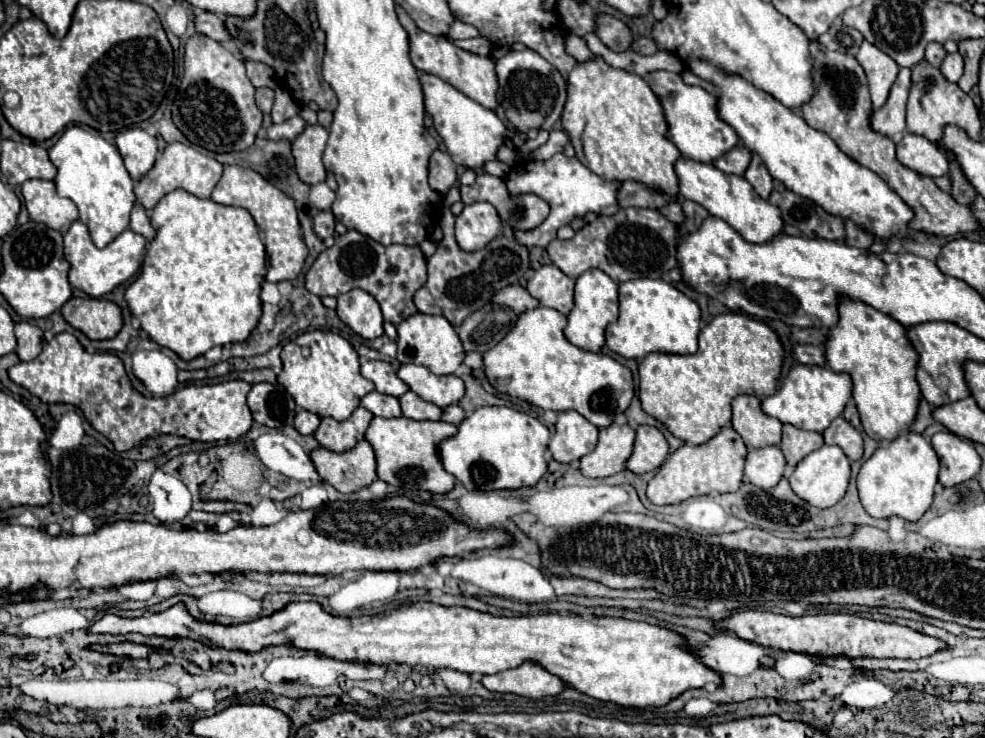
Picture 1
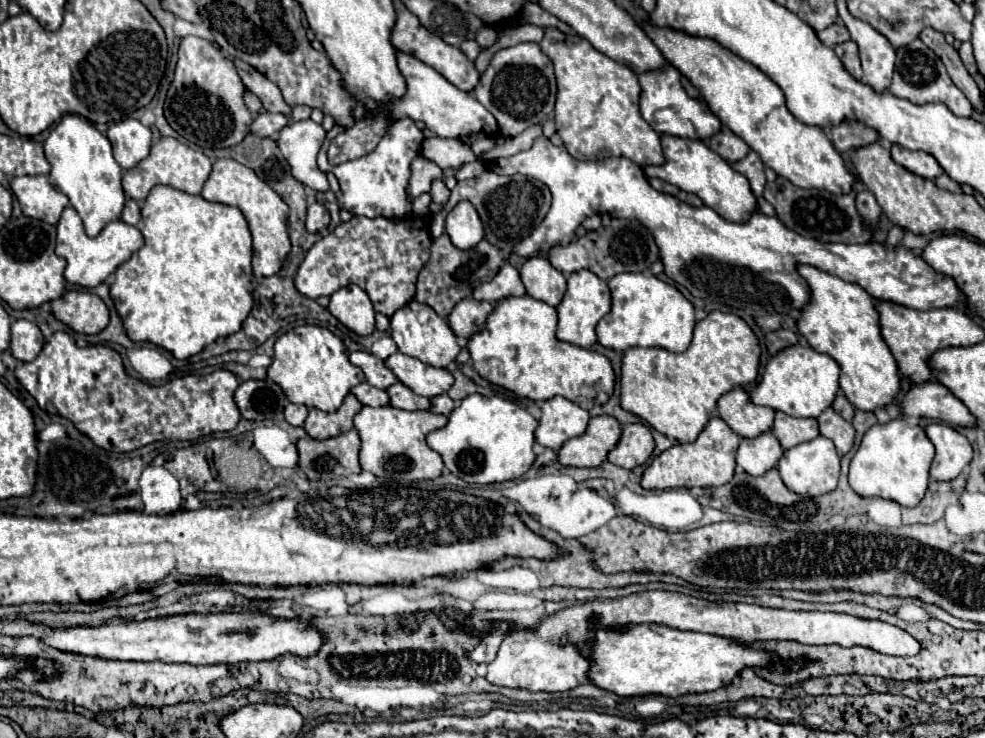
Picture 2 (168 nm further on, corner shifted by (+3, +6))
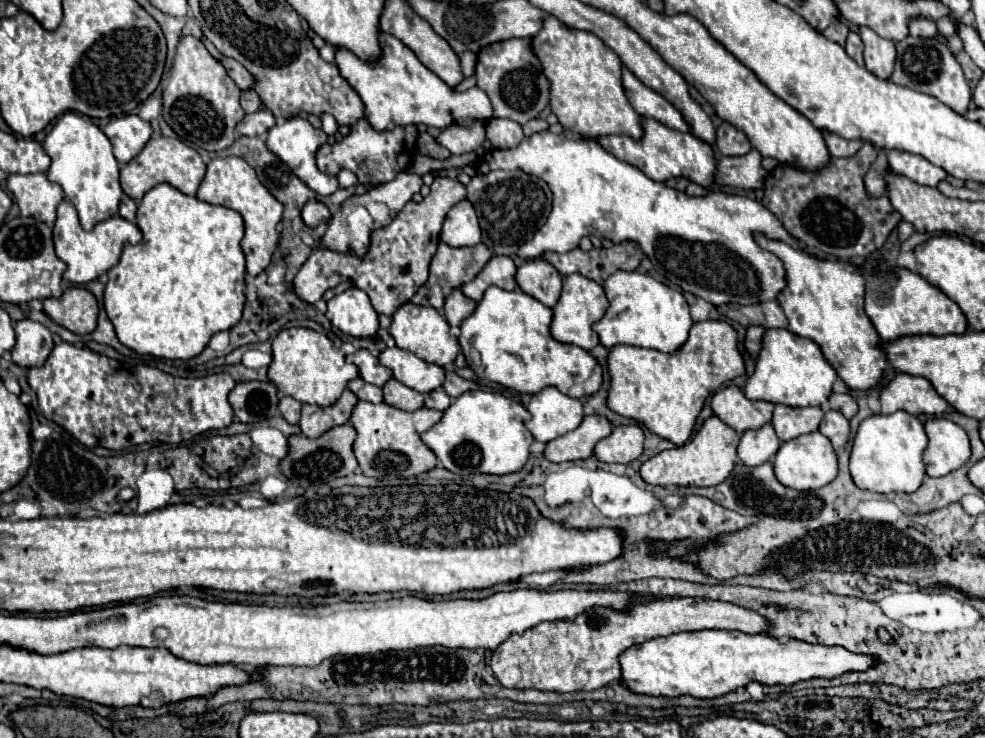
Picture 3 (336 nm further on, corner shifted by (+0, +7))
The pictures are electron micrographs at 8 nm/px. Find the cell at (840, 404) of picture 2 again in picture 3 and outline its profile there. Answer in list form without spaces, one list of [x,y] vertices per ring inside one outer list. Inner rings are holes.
[[[831,394],[829,408],[839,410],[847,420],[851,420],[857,414],[857,402],[849,394]]]

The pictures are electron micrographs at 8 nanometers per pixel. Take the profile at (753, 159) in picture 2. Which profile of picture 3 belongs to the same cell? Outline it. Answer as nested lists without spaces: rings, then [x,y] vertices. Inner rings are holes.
[[[753,148],[743,156],[719,156],[717,166],[717,188],[719,186],[737,186],[743,190],[759,190],[765,182],[765,168],[761,166],[761,154]]]

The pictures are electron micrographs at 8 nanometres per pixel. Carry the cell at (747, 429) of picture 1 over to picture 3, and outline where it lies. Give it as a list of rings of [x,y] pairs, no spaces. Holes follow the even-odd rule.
[[[725,386],[719,392],[715,392],[711,400],[711,408],[715,416],[719,416],[727,426],[737,430],[739,434],[769,424],[773,416],[771,402],[763,402],[763,400],[753,402],[737,386]]]

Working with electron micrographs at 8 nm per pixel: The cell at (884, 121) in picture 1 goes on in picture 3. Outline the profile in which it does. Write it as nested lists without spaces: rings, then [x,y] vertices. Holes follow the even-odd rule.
[[[823,130],[823,138],[827,142],[827,148],[829,148],[829,154],[833,158],[847,158],[847,156],[853,156],[859,148],[861,148],[861,140],[845,140],[841,136],[835,136],[835,134],[829,134],[827,130]]]

